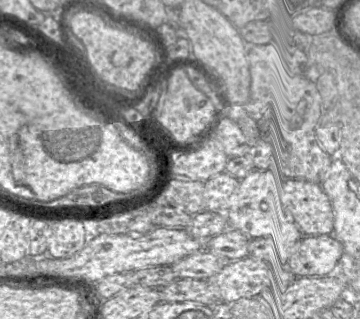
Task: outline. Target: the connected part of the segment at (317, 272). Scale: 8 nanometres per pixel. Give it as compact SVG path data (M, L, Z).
M331 236L303 237L287 262L297 278L321 278L334 274L344 255L343 246Z

